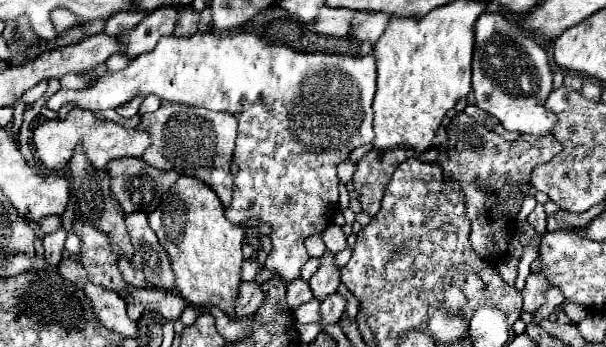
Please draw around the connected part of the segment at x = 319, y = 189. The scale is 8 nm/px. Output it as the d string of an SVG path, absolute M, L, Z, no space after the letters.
M198 32L190 38L166 36L148 54L142 54L130 62L122 72L108 72L96 84L86 90L66 90L50 96L46 106L60 110L70 102L74 108L108 110L118 108L134 96L156 94L166 102L180 102L188 106L204 106L210 110L228 112L238 120L238 138L234 148L234 164L238 168L234 176L232 204L226 208L226 218L240 226L252 216L268 222L274 230L272 244L276 250L266 260L266 268L278 274L282 280L300 278L300 268L308 262L304 240L312 234L322 234L338 212L338 176L336 166L348 160L356 146L374 140L372 130L372 100L376 90L376 64L374 56L332 56L325 52L296 52L286 46L276 46L248 32L240 34L214 34Z

